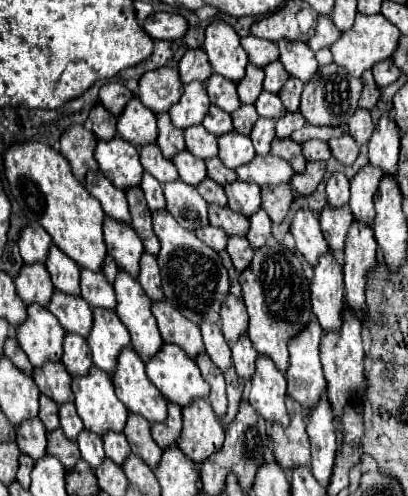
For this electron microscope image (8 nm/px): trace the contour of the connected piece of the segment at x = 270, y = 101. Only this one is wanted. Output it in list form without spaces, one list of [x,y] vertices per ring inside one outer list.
[[[263,91],[259,95],[259,99],[255,101],[255,107],[257,107],[259,117],[269,117],[269,119],[281,119],[287,113],[281,99],[277,95],[267,93],[267,91]]]

